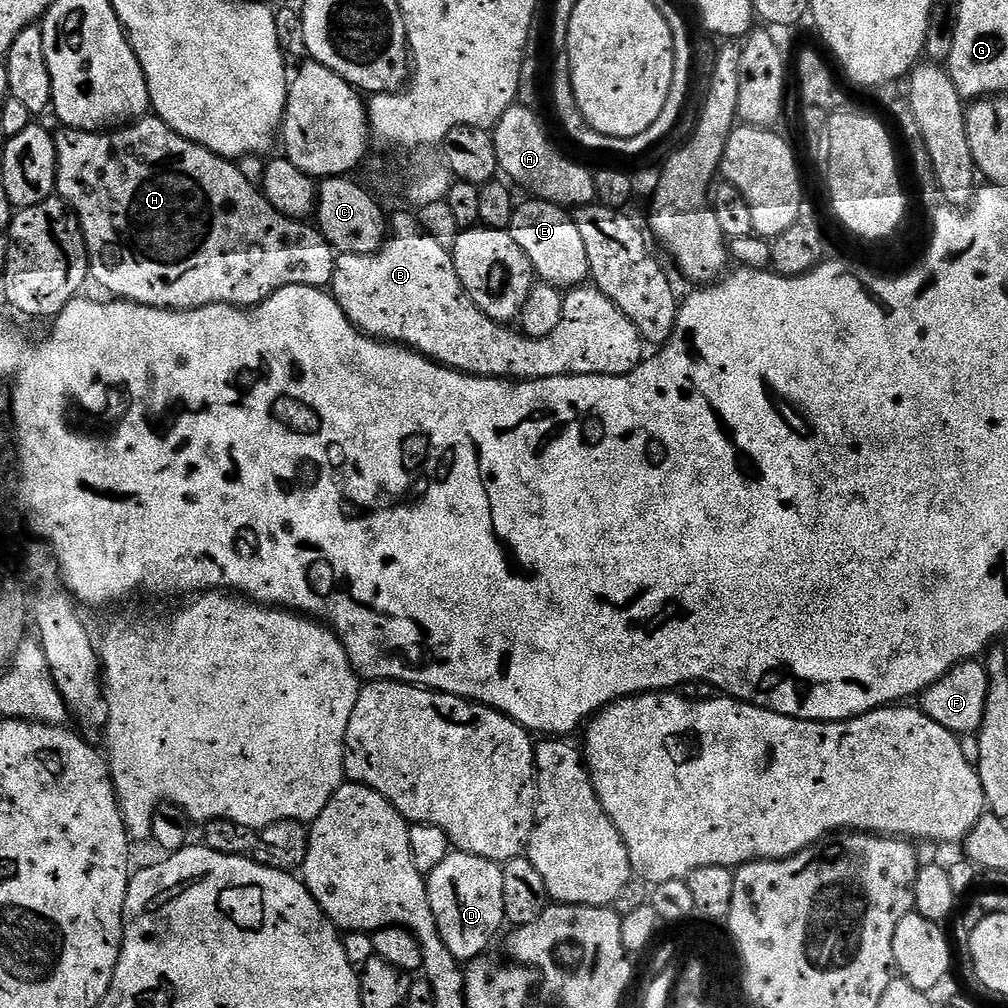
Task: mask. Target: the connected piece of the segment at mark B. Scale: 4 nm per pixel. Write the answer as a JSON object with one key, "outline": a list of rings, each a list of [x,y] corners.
{"outline":[[[400,212],[396,217],[394,215],[391,217],[390,235],[384,241],[379,252],[374,254],[350,254],[345,252],[337,255],[330,285],[330,295],[338,302],[338,306],[346,314],[346,318],[350,318],[352,325],[360,329],[365,336],[374,336],[377,340],[387,340],[393,344],[403,344],[405,348],[411,348],[413,352],[418,352],[421,356],[427,356],[428,359],[435,360],[436,363],[442,364],[446,368],[453,368],[456,372],[466,372],[469,376],[511,378],[518,381],[541,380],[542,378],[554,378],[555,376],[621,376],[634,371],[646,356],[646,345],[640,339],[640,331],[636,329],[634,322],[630,322],[630,318],[626,318],[626,314],[622,314],[622,310],[618,310],[618,306],[614,306],[614,302],[610,302],[610,298],[606,298],[606,294],[599,292],[595,286],[581,286],[571,289],[564,297],[562,322],[558,322],[554,334],[550,334],[541,340],[531,340],[529,336],[525,336],[511,327],[496,324],[490,318],[486,318],[486,314],[482,314],[482,310],[478,310],[478,306],[474,306],[472,299],[464,292],[462,282],[458,278],[458,270],[454,270],[451,251],[440,246],[432,236],[428,235],[420,227],[417,223],[417,217],[412,212],[411,214]]]}

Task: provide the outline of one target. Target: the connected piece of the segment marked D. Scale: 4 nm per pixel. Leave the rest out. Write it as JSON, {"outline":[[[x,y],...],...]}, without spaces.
{"outline":[[[455,850],[449,851],[446,859],[438,866],[434,866],[434,870],[427,873],[427,886],[430,898],[430,907],[434,912],[434,917],[437,918],[438,932],[441,935],[441,940],[446,944],[448,950],[459,962],[471,962],[473,960],[479,960],[485,955],[484,952],[492,944],[492,939],[500,932],[500,927],[505,927],[506,921],[504,919],[504,907],[502,906],[502,867],[501,865],[495,864],[492,860],[486,858],[478,858],[474,854],[466,854],[465,852],[458,852]]]}

